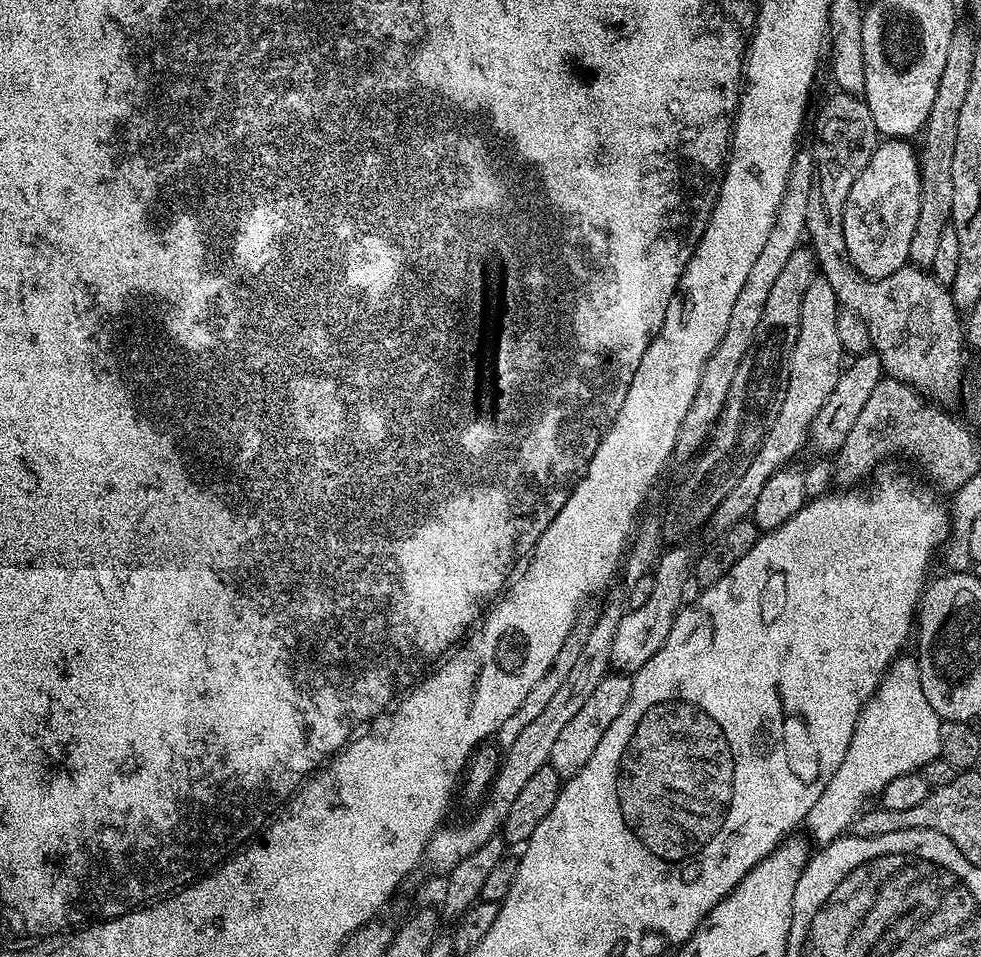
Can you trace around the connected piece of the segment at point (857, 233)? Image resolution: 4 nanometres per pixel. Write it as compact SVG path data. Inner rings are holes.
M888 138L875 148L873 156L869 160L869 164L861 174L858 176L854 186L850 188L845 204L845 244L846 250L849 252L849 258L854 267L869 280L881 280L890 274L894 274L896 270L901 268L902 262L908 260L908 251L910 250L910 238L914 238L914 226L918 222L918 206L920 205L920 162L918 159L918 152L915 147L912 148L907 139L904 138Z

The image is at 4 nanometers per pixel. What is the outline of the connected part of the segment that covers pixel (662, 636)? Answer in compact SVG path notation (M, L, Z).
M672 546L661 551L659 559L651 573L652 589L646 592L646 602L625 611L621 624L617 628L613 640L611 667L620 674L635 674L662 650L666 638L670 634L670 626L674 626L676 614L685 603L684 591L688 588L688 580L694 576L694 552L684 546Z

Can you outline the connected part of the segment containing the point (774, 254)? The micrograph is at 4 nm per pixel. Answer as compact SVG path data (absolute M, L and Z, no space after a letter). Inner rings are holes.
M804 148L799 149L792 160L790 174L787 176L786 190L783 192L782 200L775 214L774 226L770 228L770 234L767 235L761 253L755 258L749 273L746 274L745 284L737 297L740 304L744 304L744 300L748 300L748 304L766 304L767 295L770 294L775 279L782 274L782 269L786 266L790 255L801 245L806 234L806 207L813 174L813 162L811 151Z

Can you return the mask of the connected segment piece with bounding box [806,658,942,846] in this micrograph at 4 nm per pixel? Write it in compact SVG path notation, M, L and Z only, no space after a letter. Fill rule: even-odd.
M897 658L880 681L880 687L860 712L850 746L822 798L810 806L806 821L811 843L823 846L840 839L851 829L853 820L865 811L868 799L879 797L886 782L902 774L923 770L940 754L940 715L926 702L922 694L920 665L915 659Z

